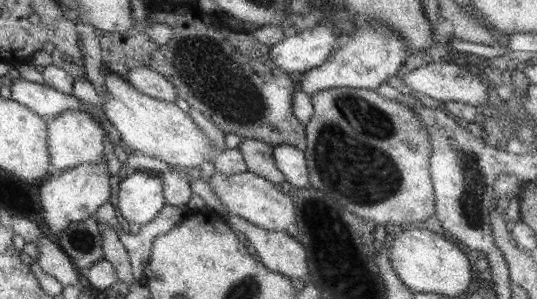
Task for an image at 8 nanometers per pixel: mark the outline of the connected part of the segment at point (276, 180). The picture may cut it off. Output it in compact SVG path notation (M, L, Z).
M242 137L238 149L242 152L248 171L261 175L277 186L285 181L285 176L278 170L274 160L274 147L259 139Z

